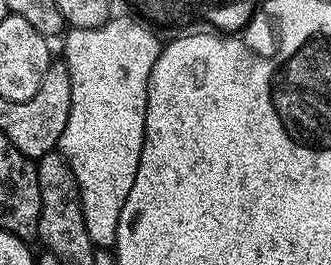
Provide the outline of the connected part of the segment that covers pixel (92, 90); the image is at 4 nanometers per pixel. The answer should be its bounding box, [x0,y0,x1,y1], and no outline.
[59,16,163,249]

